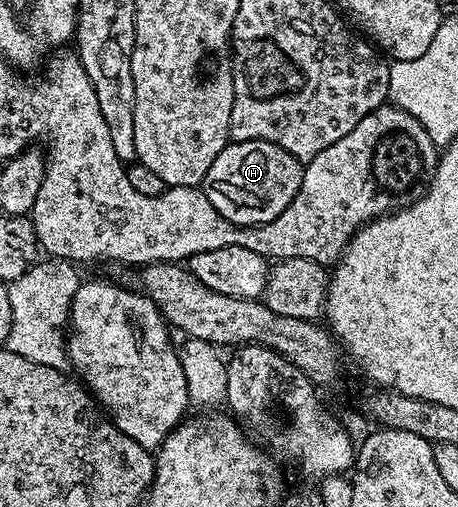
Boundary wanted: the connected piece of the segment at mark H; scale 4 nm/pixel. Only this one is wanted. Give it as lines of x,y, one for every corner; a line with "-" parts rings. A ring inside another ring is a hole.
251,139
241,143
230,141
214,157
206,180
208,200
220,210
220,215
237,225
270,222
282,209
294,201
304,180
301,160
277,143
265,139

